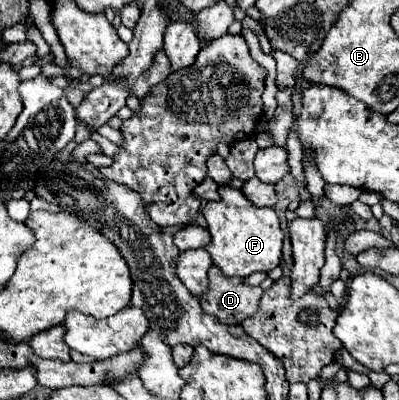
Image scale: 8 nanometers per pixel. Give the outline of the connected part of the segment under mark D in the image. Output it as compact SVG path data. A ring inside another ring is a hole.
M211 267L209 291L201 297L201 309L225 325L239 325L257 311L261 295L261 287L251 287L243 279L229 279Z

